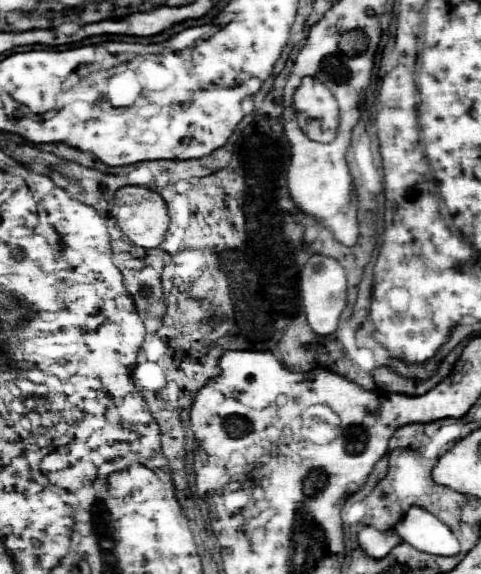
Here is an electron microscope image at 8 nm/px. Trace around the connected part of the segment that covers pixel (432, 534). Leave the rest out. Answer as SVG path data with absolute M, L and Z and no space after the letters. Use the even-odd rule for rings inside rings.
M410 506L400 522L394 526L394 530L406 544L414 546L420 552L436 556L454 556L460 552L460 544L454 532L420 506Z

